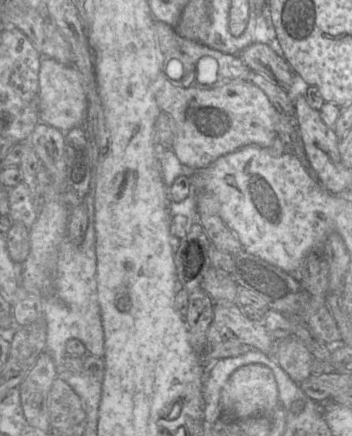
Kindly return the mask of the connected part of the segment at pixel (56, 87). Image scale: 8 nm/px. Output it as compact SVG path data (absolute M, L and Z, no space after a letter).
M42 57L39 70L40 121L62 132L83 126L88 101L83 87L83 79L74 65L64 65L50 57Z

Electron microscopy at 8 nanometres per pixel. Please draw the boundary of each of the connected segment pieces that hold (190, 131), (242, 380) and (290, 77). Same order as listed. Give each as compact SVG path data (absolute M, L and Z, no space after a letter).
M233 80L218 86L177 87L165 82L156 93L160 110L169 113L175 124L172 150L187 168L199 171L219 157L249 145L271 147L280 113L264 91L249 80Z
M248 364L238 368L221 391L222 415L231 420L242 420L256 416L271 420L279 405L279 391L275 376L270 368L261 364Z
M256 42L238 56L252 71L263 73L286 92L293 85L296 73L274 44Z

